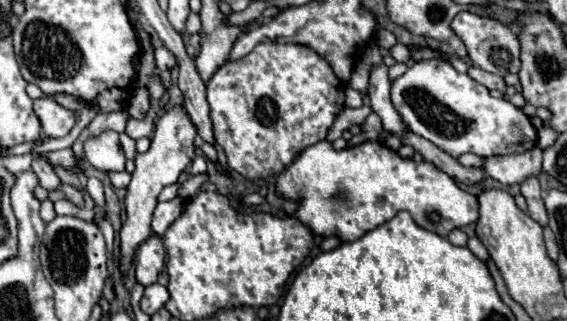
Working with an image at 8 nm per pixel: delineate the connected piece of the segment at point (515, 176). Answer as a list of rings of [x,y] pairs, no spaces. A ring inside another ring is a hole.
[[[534,147],[522,155],[508,155],[508,157],[486,157],[482,161],[482,169],[494,181],[502,185],[522,183],[530,175],[538,175],[542,171],[542,151]]]

